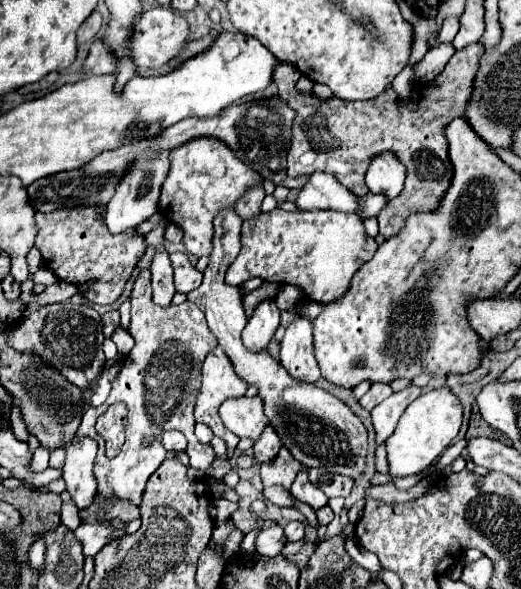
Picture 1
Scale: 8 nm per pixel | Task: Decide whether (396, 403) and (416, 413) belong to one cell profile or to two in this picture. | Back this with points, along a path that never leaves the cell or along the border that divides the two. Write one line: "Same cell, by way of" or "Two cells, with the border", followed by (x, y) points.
Two cells, with the border (385, 443), (387, 438), (395, 431), (399, 418), (407, 409), (407, 406), (422, 394)

